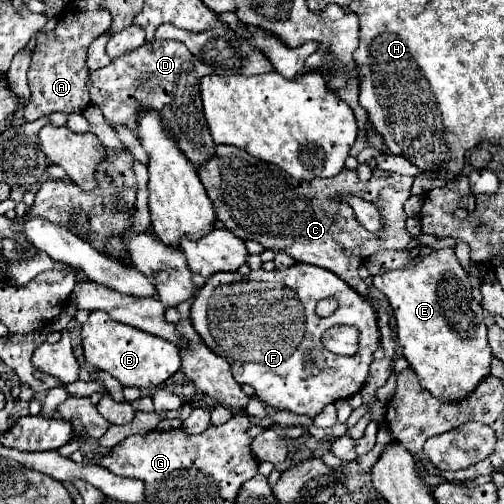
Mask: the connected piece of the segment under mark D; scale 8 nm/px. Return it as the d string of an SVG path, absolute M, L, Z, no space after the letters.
M166 39L150 41L140 49L114 59L108 67L90 73L90 103L102 111L108 125L124 125L134 135L138 135L138 115L142 111L158 111L164 131L176 139L180 151L198 169L216 153L216 143L212 141L200 103L200 79L208 73L212 73L212 69L198 61L184 43Z

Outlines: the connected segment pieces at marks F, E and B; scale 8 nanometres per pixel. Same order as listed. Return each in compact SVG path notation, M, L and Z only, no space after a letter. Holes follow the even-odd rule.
M292 265L284 271L276 271L272 275L264 271L262 281L244 279L242 273L216 273L208 279L208 283L198 291L192 303L192 325L200 339L210 347L216 355L224 357L232 371L234 379L240 385L252 385L256 389L256 397L274 409L292 411L296 415L308 415L314 419L328 403L338 399L348 399L356 395L368 377L368 365L372 363L372 355L378 349L378 321L376 311L370 301L360 297L352 287L348 287L340 277L332 271L324 271L316 265ZM324 297L336 297L340 307L334 315L322 319L316 315L316 303ZM332 325L354 325L360 329L360 347L354 357L340 357L330 353L322 345L322 335Z
M438 249L430 253L428 257L422 257L420 261L416 261L412 267L382 271L376 277L372 277L372 283L376 289L380 289L388 297L394 309L402 357L410 363L420 385L428 389L434 397L438 397L444 403L466 399L478 387L480 379L490 375L492 351L486 341L484 309L480 303L474 301L468 275L458 263L454 249Z
M104 311L90 313L86 325L82 327L82 347L84 359L90 367L110 373L124 387L156 387L180 369L180 353L176 345L136 327L118 323L110 319Z

